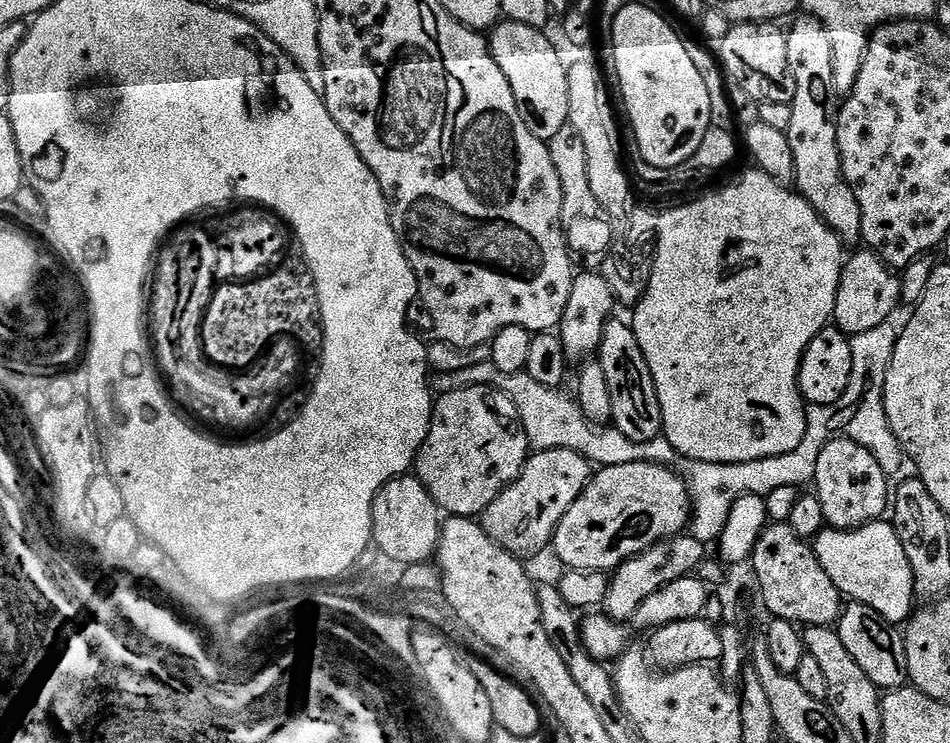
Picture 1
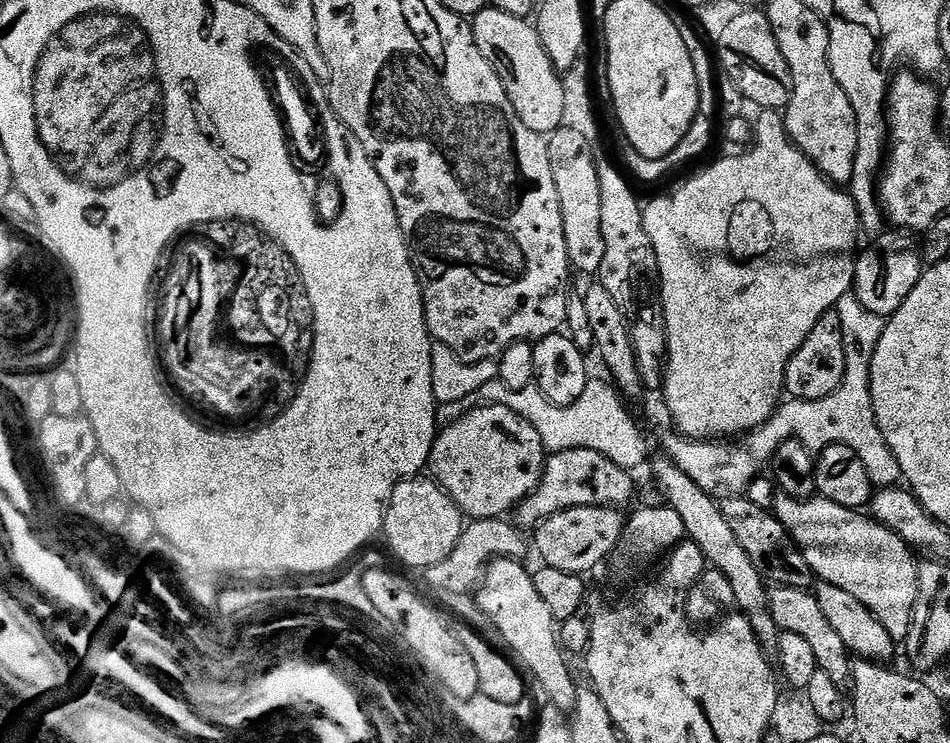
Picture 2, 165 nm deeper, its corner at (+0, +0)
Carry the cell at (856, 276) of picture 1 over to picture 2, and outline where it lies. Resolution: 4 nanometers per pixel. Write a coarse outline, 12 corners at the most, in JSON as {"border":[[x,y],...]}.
{"border":[[911,235],[859,253],[854,295],[890,318],[926,265]]}

